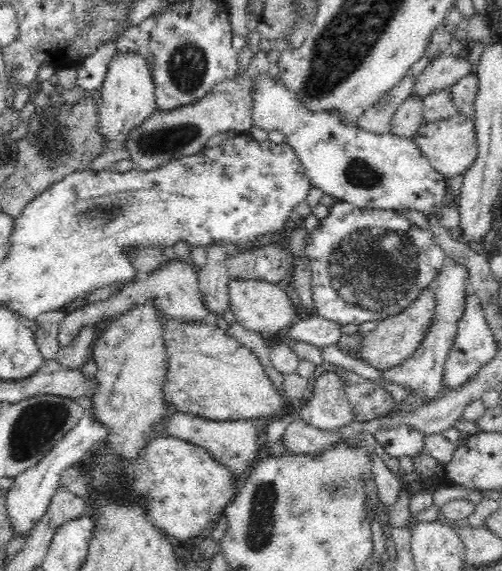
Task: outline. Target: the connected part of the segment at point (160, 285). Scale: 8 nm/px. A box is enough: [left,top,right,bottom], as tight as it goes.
[58,247,209,347]

